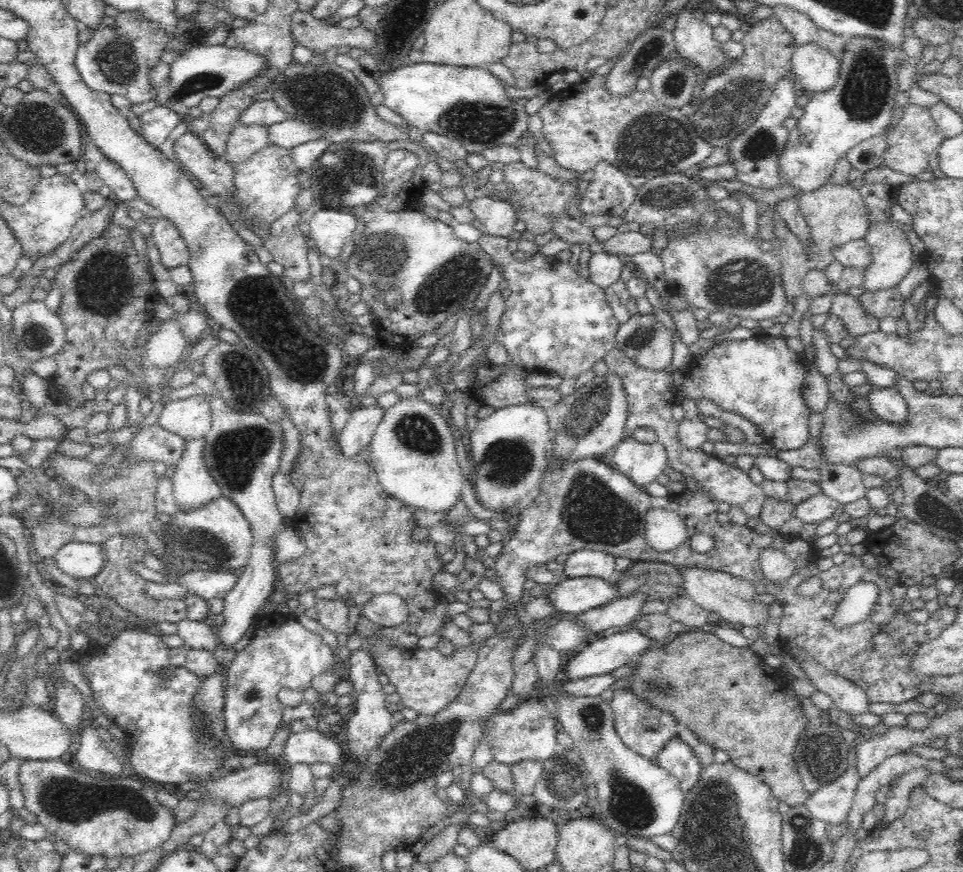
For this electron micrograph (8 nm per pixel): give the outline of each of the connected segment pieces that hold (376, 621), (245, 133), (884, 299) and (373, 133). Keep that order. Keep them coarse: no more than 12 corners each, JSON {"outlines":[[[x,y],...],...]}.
{"outlines":[[[391,593],[362,612],[383,630],[408,622],[408,605]],[[239,124],[228,138],[230,165],[272,143],[266,125]],[[896,287],[864,291],[858,300],[864,313],[878,320],[903,317]],[[331,59],[294,63],[272,99],[325,140],[407,140]]]}

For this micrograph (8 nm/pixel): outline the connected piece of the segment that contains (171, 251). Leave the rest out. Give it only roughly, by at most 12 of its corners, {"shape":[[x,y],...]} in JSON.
{"shape":[[157,217],[152,238],[168,269],[188,266],[190,250],[174,223]]}

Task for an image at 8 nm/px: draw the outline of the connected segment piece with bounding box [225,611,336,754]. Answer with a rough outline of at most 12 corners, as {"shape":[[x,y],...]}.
{"shape":[[270,611],[228,668],[229,751],[264,750],[282,688],[335,673],[335,652]]}

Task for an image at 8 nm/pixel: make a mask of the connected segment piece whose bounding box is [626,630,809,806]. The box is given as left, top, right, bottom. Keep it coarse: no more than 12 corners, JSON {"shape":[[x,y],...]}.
{"shape":[[713,632],[626,676],[788,806],[809,720],[788,674]]}

